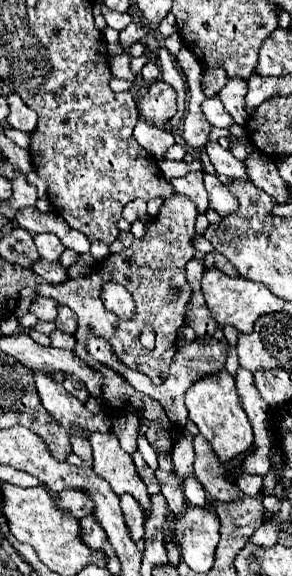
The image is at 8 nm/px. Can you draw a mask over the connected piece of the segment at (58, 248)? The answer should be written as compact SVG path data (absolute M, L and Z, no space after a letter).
M36 234L36 236L34 236L34 244L36 244L36 248L38 248L40 258L44 258L44 260L48 260L48 262L56 262L58 256L66 250L66 248L62 246L60 238L54 236L54 234Z

